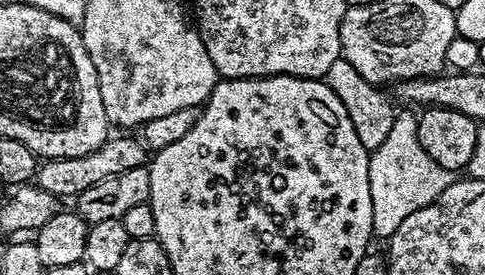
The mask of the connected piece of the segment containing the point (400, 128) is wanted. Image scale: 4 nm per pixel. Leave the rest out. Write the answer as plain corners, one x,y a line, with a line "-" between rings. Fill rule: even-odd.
407,107
401,110
394,114
386,140
370,154
368,163
373,234
379,239
392,236
407,217
433,203
455,181
454,172
443,169
419,145
418,114

